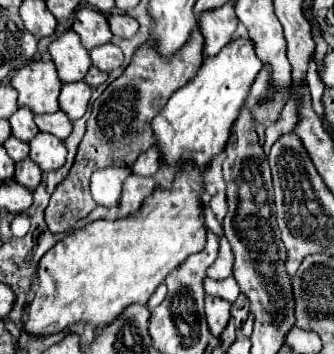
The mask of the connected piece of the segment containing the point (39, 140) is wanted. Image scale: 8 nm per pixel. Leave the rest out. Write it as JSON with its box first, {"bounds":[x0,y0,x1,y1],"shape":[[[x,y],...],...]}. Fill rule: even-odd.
{"bounds":[29,133,65,171],"shape":[[[37,133],[31,139],[29,157],[41,167],[41,171],[57,171],[65,163],[65,143],[49,133]]]}

